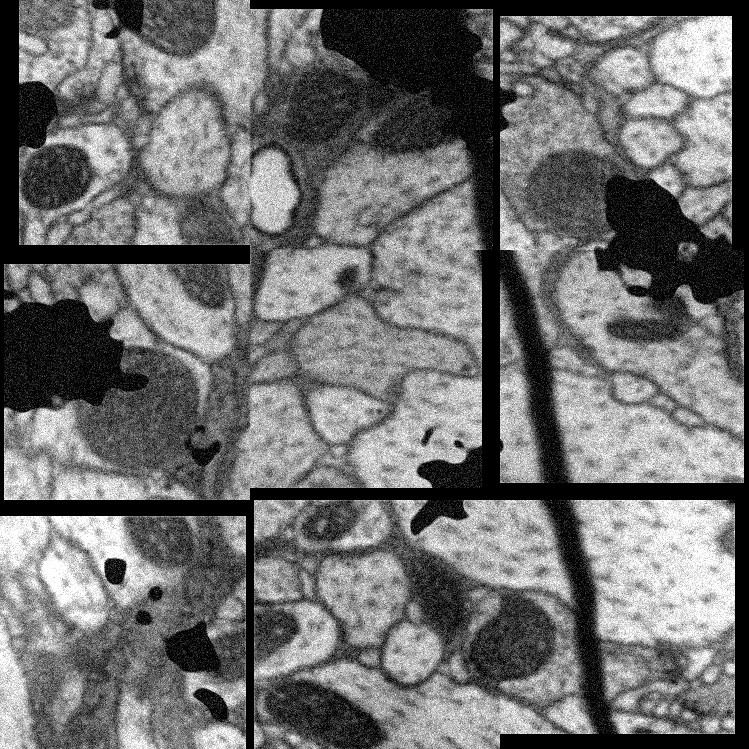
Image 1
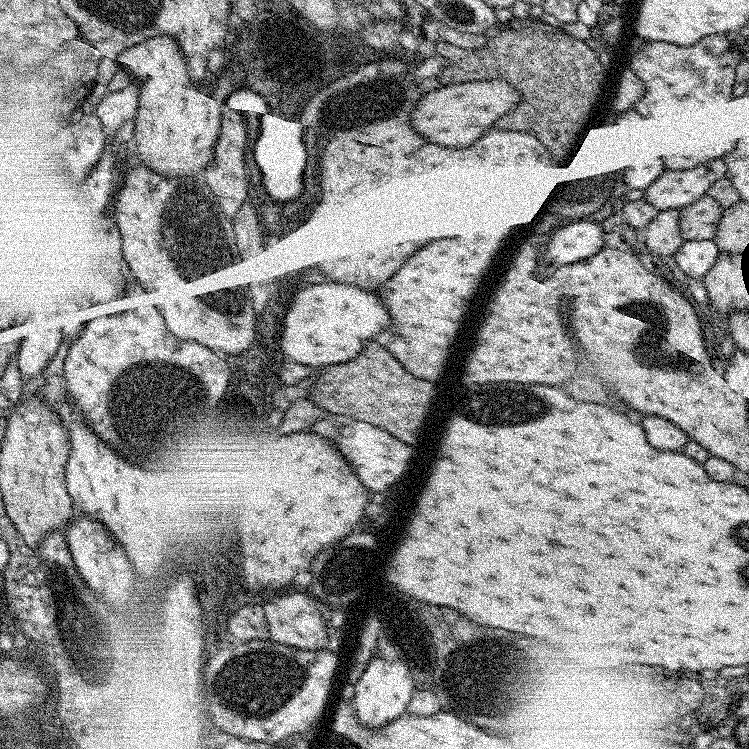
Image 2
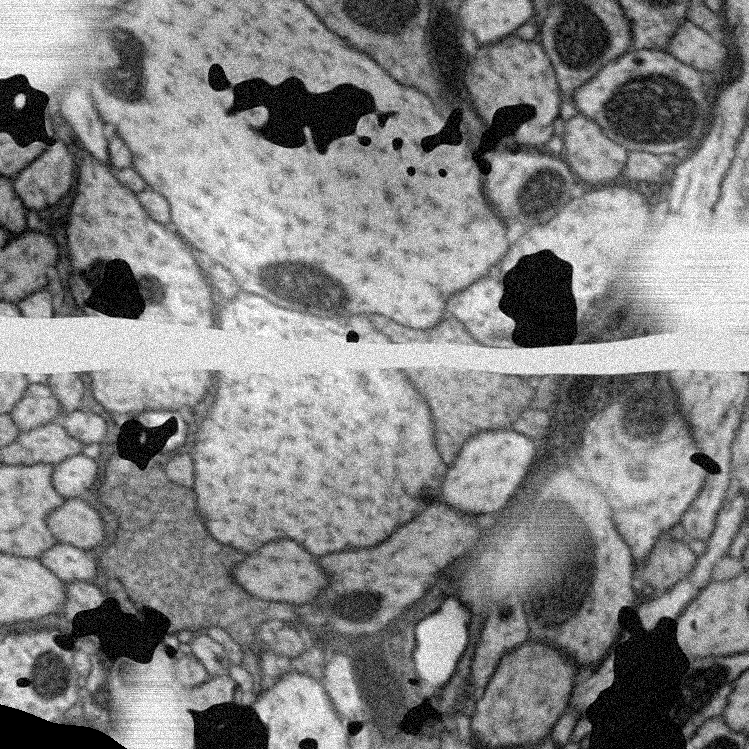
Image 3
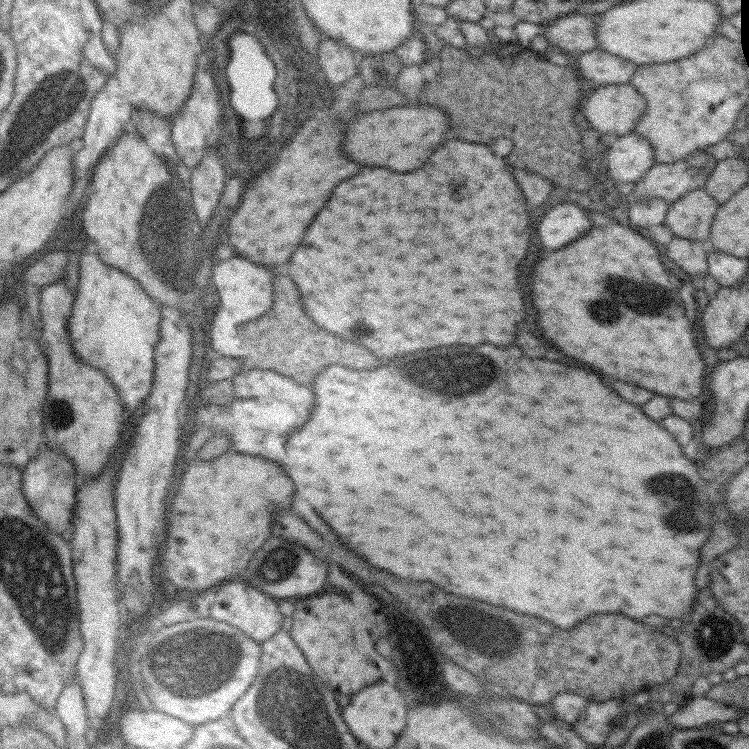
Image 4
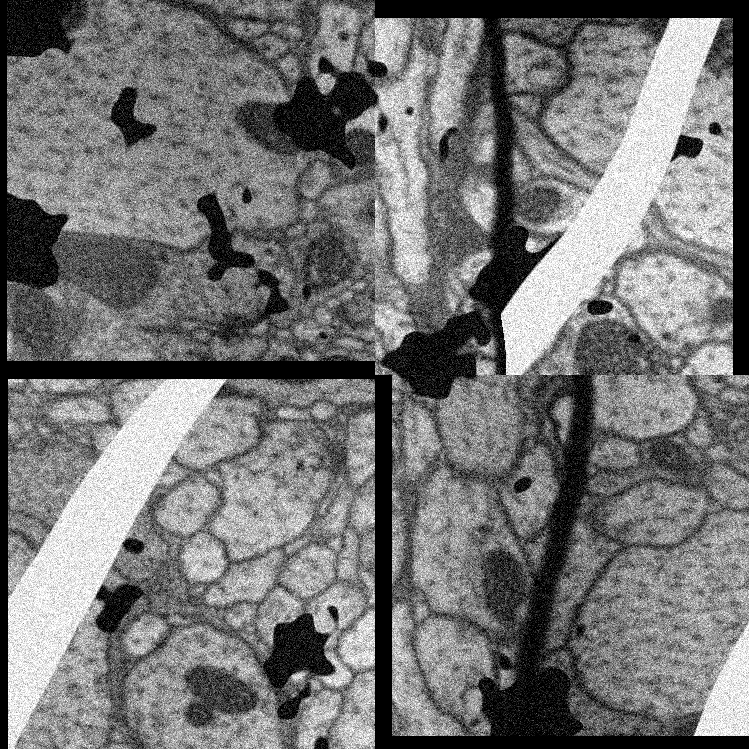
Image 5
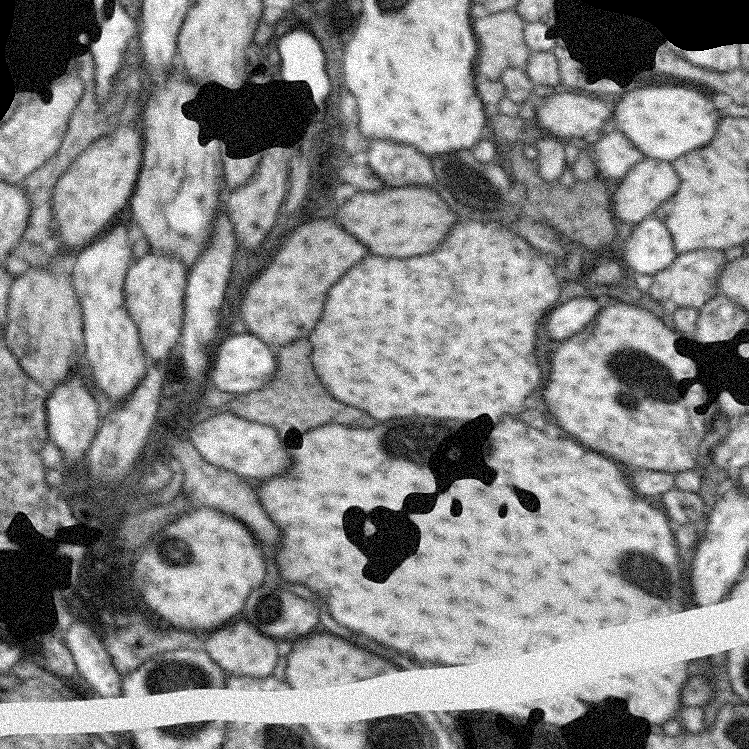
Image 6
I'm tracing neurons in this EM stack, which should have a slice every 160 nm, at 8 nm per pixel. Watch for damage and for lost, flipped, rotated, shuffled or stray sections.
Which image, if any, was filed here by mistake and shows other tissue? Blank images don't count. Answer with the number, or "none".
none

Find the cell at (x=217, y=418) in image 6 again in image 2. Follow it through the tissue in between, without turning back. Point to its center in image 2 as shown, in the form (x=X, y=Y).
(x=379, y=458)

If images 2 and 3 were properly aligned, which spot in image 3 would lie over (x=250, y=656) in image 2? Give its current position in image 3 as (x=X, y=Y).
(x=638, y=134)

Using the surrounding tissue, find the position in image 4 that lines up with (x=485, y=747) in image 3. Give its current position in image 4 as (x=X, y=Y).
(x=182, y=31)

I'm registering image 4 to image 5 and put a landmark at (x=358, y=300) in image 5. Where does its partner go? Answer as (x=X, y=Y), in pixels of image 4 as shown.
(x=730, y=684)

